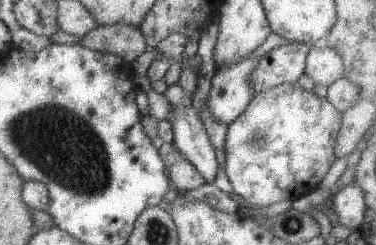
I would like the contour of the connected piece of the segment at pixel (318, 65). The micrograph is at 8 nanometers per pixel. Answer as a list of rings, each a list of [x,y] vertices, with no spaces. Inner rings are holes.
[[[323,44],[311,46],[304,63],[304,74],[311,78],[314,85],[327,88],[343,76],[342,60]]]

